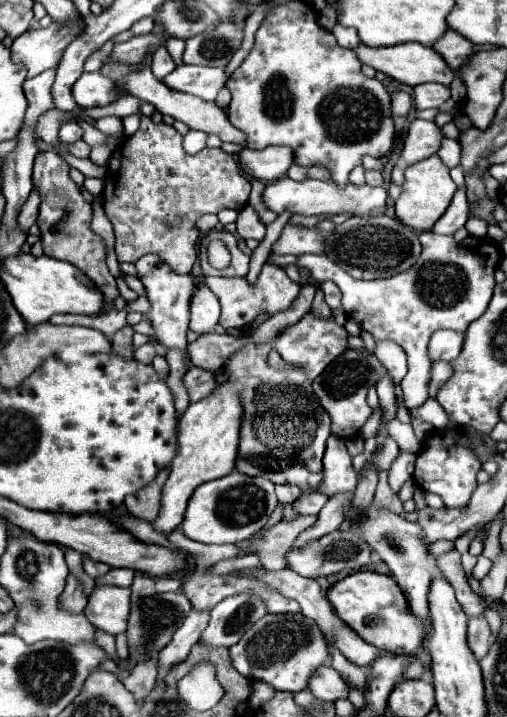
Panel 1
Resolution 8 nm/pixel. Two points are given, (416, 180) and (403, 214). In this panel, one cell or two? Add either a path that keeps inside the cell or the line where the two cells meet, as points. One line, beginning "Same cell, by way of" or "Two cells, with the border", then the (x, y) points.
Same cell, by way of (416, 195)

